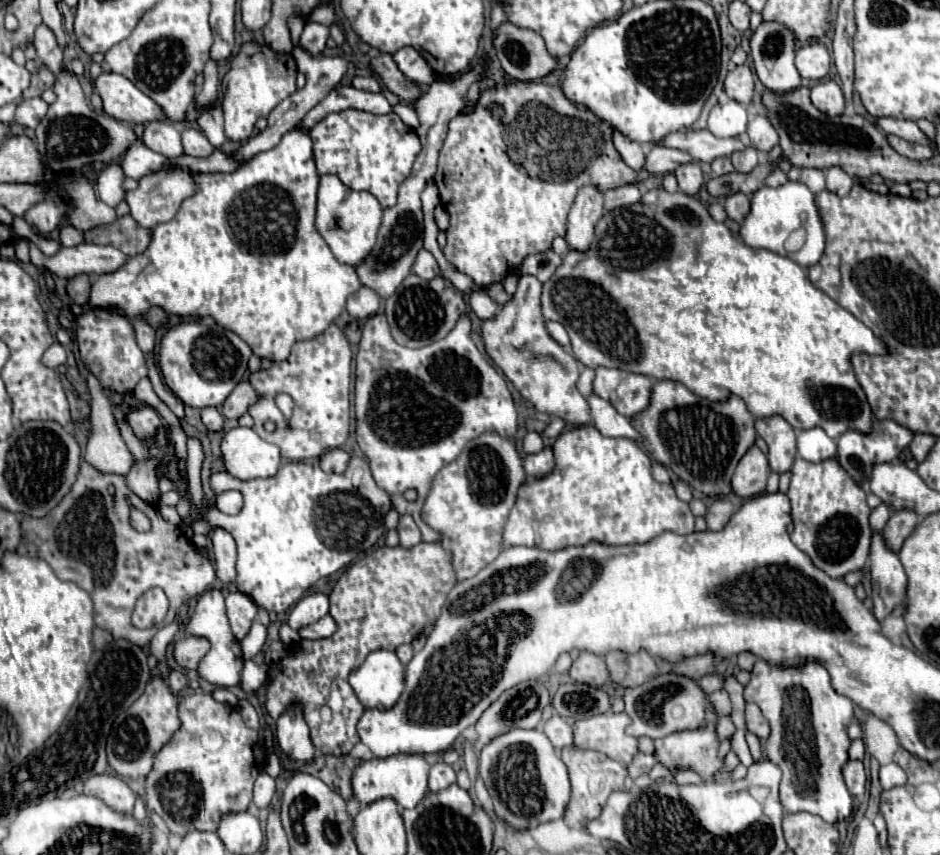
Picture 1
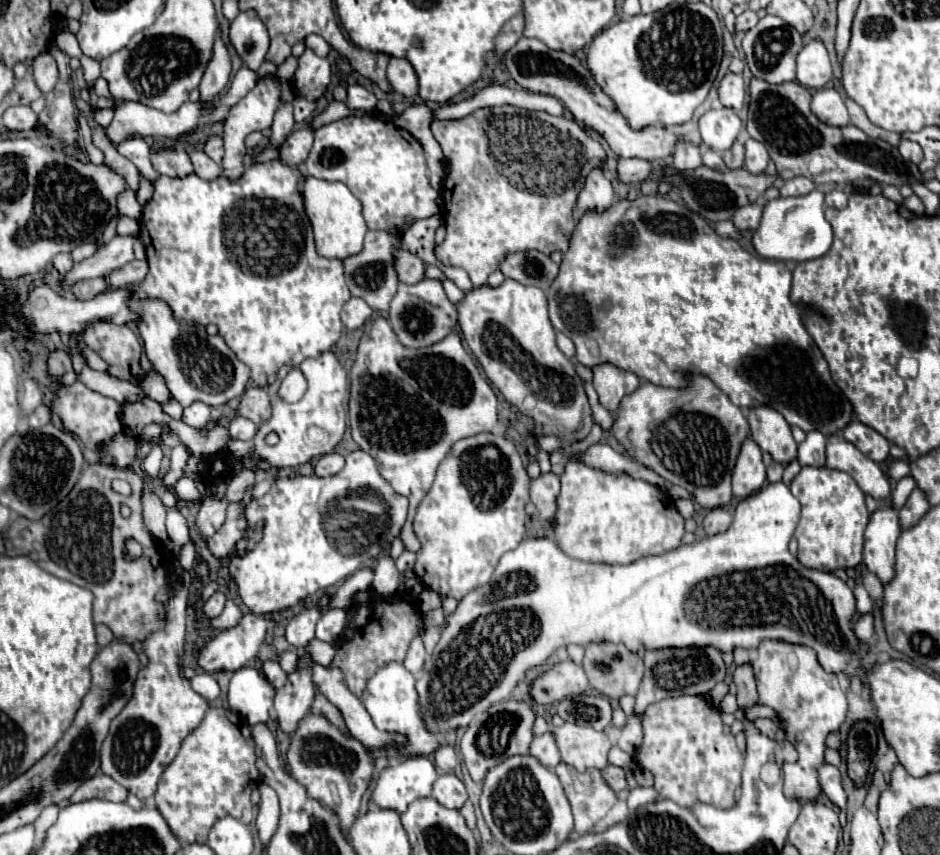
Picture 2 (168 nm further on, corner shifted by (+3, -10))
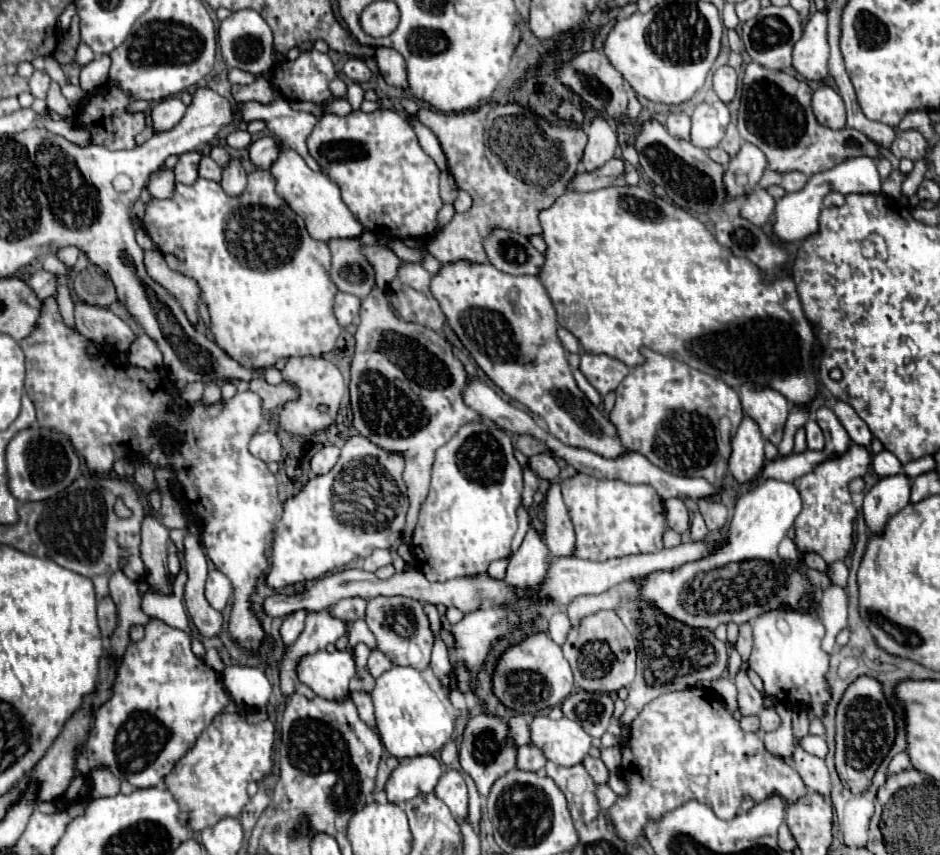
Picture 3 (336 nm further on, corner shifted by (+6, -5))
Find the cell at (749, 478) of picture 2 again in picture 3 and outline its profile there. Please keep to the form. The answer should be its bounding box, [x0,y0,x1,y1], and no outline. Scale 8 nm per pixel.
[729,416,765,482]

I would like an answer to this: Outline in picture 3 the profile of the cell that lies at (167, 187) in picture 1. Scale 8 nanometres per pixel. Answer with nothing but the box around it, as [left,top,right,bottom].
[27,270,57,300]

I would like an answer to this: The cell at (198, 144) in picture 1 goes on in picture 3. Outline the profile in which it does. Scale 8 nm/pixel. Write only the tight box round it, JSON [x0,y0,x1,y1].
[199,156,221,182]

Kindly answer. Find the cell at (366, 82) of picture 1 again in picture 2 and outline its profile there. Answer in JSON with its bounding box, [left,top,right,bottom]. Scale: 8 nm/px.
[346,85,376,111]

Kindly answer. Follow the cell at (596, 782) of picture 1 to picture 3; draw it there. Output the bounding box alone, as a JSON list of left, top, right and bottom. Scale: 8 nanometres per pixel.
[545,762,599,822]

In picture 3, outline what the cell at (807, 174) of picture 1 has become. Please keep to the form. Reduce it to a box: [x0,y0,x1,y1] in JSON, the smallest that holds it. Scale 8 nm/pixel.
[781,172,807,192]

